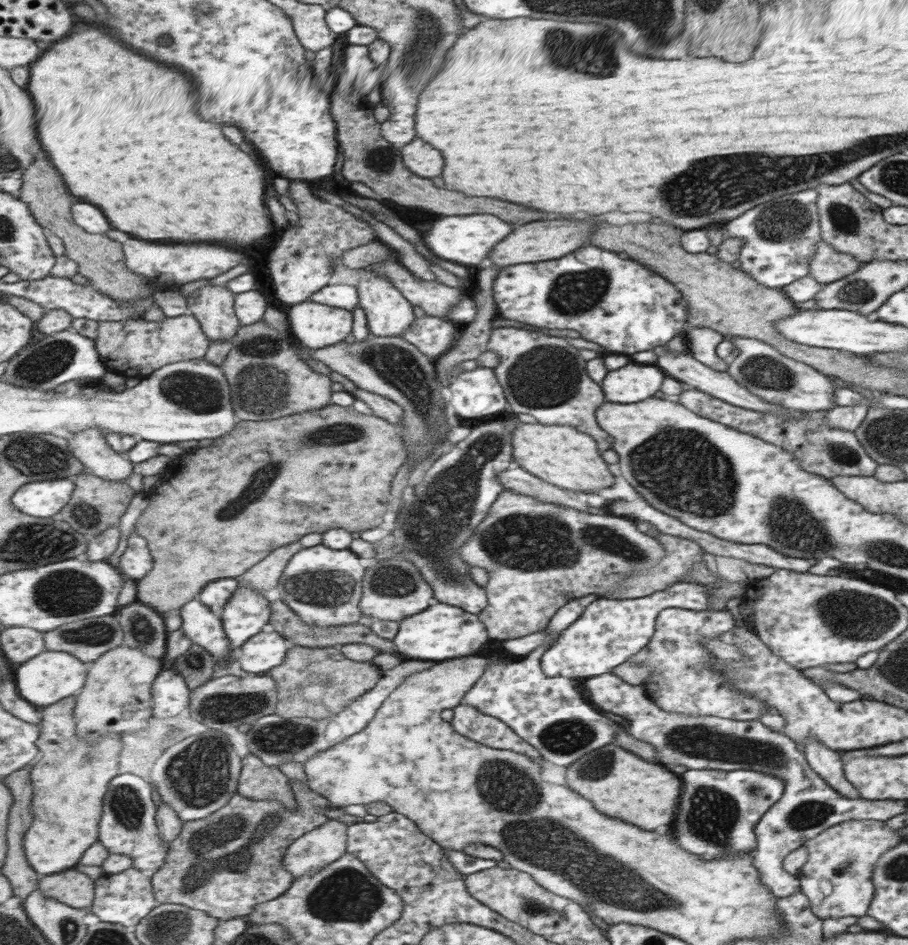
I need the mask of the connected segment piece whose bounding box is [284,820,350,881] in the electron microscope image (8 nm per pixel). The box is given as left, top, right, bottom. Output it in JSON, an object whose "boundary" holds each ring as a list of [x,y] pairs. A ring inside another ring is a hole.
{"boundary":[[[338,820],[309,832],[289,848],[285,867],[292,871],[296,881],[302,876],[316,874],[348,853],[349,832],[350,826]]]}

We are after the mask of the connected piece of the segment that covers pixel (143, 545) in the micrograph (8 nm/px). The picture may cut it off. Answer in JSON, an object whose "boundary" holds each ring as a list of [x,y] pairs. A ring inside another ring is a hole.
{"boundary":[[[132,532],[129,547],[121,557],[121,568],[127,578],[136,582],[149,576],[156,569],[156,558],[151,550],[152,545],[144,536]]]}

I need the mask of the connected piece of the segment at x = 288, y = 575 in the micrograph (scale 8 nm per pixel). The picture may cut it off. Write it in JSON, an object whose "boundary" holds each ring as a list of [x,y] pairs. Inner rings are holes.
{"boundary":[[[326,544],[303,549],[290,561],[284,576],[281,578],[282,586],[286,586],[294,576],[306,574],[316,570],[344,570],[350,572],[352,578],[362,578],[364,566],[360,564],[360,558],[350,550],[334,550]]]}

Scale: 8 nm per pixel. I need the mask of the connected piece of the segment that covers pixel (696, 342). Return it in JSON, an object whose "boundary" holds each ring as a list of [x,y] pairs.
{"boundary":[[[688,328],[685,332],[689,342],[689,352],[702,364],[712,370],[727,372],[728,359],[722,359],[716,354],[716,347],[724,340],[722,334],[710,328]]]}

